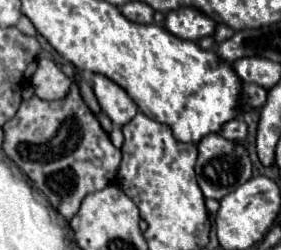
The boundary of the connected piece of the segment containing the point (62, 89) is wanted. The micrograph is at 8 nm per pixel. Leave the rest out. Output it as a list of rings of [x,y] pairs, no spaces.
[[[43,57],[43,59],[39,59],[39,67],[31,79],[31,85],[39,99],[55,101],[55,99],[67,97],[73,81],[51,59]]]

